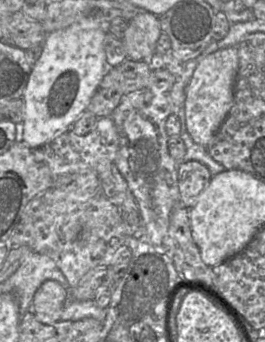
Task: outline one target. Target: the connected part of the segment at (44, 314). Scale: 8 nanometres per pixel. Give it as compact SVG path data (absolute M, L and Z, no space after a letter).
M46 280L37 289L27 312L33 312L37 320L44 324L53 324L60 321L69 298L67 288L55 280Z

